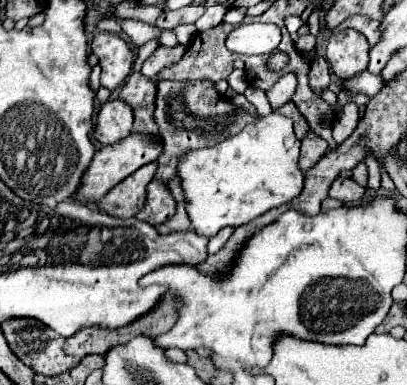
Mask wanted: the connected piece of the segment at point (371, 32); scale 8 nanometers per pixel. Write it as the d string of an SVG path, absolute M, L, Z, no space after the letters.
M352 17L352 19L344 21L338 29L334 29L334 33L348 29L348 27L356 27L360 33L364 33L364 37L368 37L368 43L374 45L378 41L378 25L380 25L380 21L372 21L368 17Z

